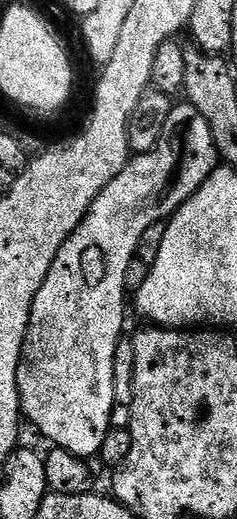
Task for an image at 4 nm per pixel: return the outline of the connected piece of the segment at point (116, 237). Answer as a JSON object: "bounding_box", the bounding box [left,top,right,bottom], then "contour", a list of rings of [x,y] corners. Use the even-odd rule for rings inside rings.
{"bounding_box":[17,102,220,460],"contour":[[[176,102],[165,120],[165,129],[161,129],[161,141],[157,141],[149,153],[128,158],[125,169],[101,189],[81,225],[77,225],[65,245],[61,245],[41,289],[37,289],[17,373],[22,418],[26,422],[28,419],[48,439],[48,444],[86,460],[98,456],[108,431],[112,430],[113,361],[119,340],[125,335],[123,295],[127,291],[125,273],[129,270],[129,261],[136,258],[141,233],[145,233],[149,225],[170,219],[177,208],[185,205],[185,201],[205,185],[220,163],[209,121],[197,113],[192,103]]]}

